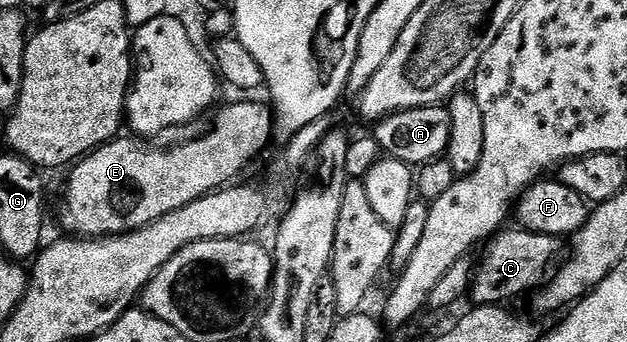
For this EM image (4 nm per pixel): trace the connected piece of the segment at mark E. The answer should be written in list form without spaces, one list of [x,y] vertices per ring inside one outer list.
[[[256,102],[222,106],[215,111],[212,134],[205,138],[159,150],[152,146],[156,144],[120,136],[79,159],[71,167],[72,175],[64,190],[64,211],[60,218],[68,229],[65,231],[92,240],[130,234],[239,179],[236,177],[267,148],[268,141],[273,141],[274,111],[271,105],[259,106]]]

